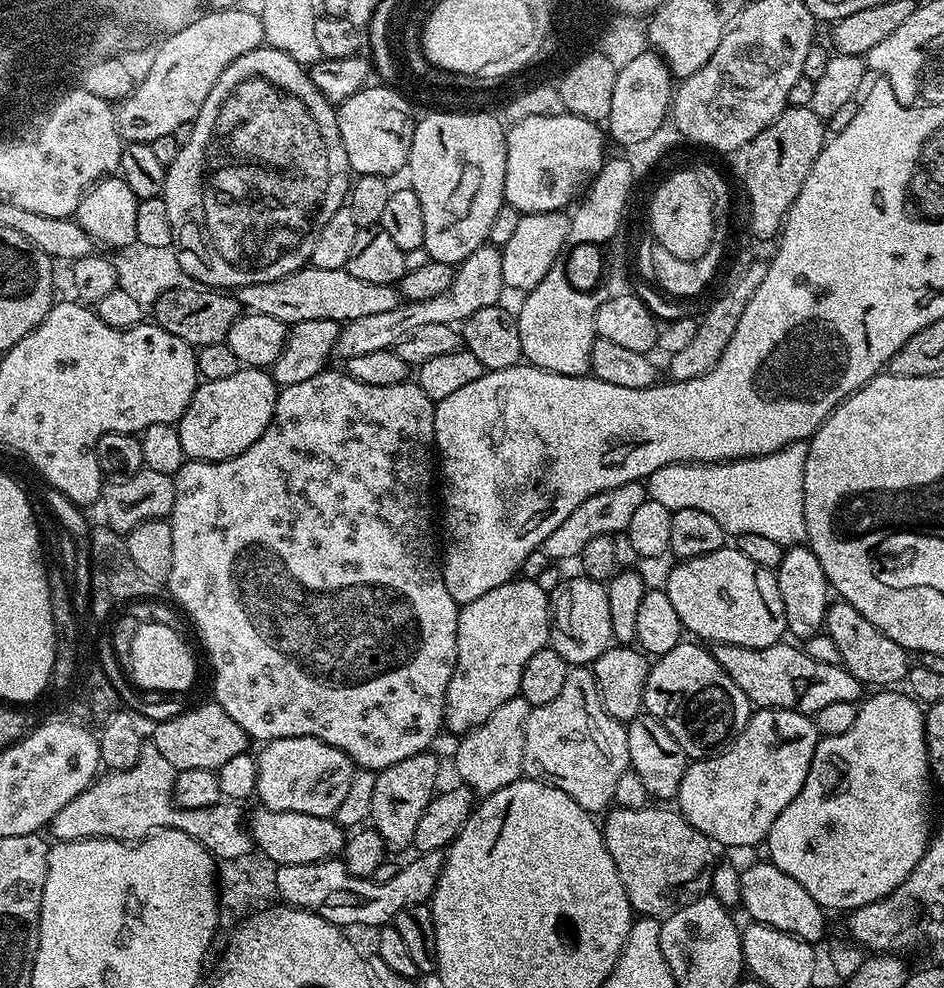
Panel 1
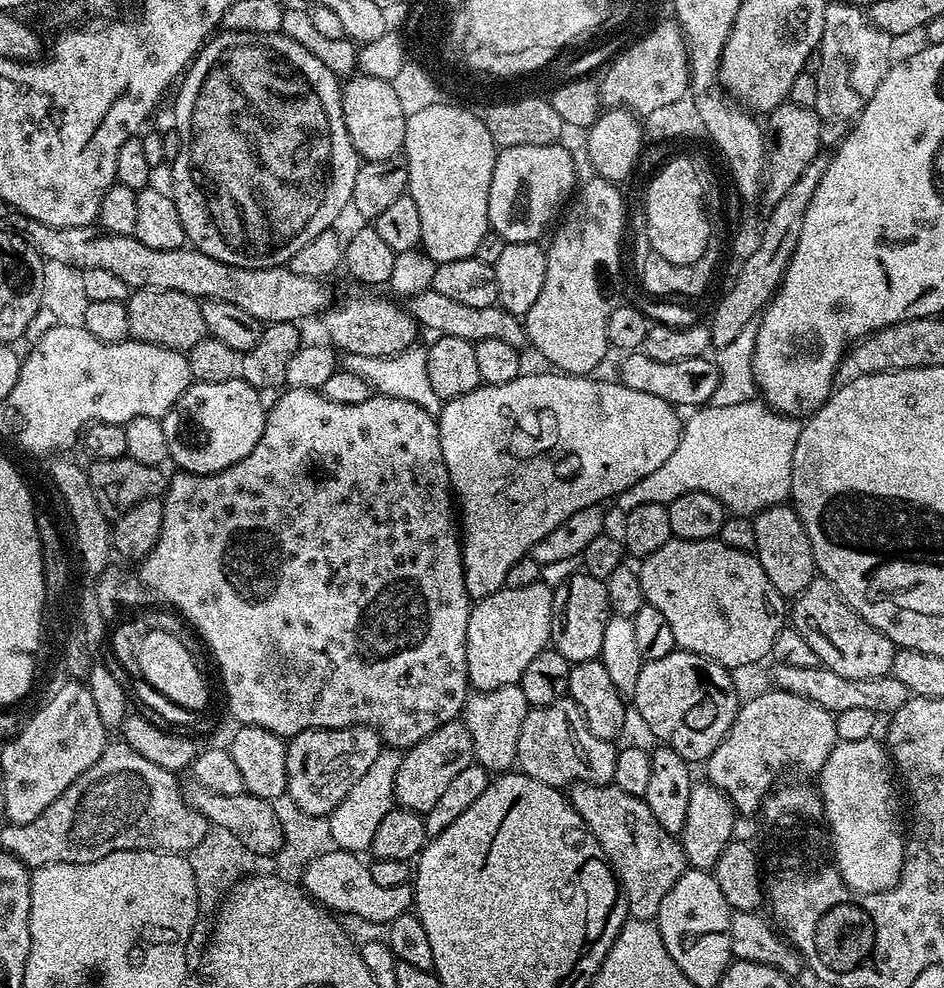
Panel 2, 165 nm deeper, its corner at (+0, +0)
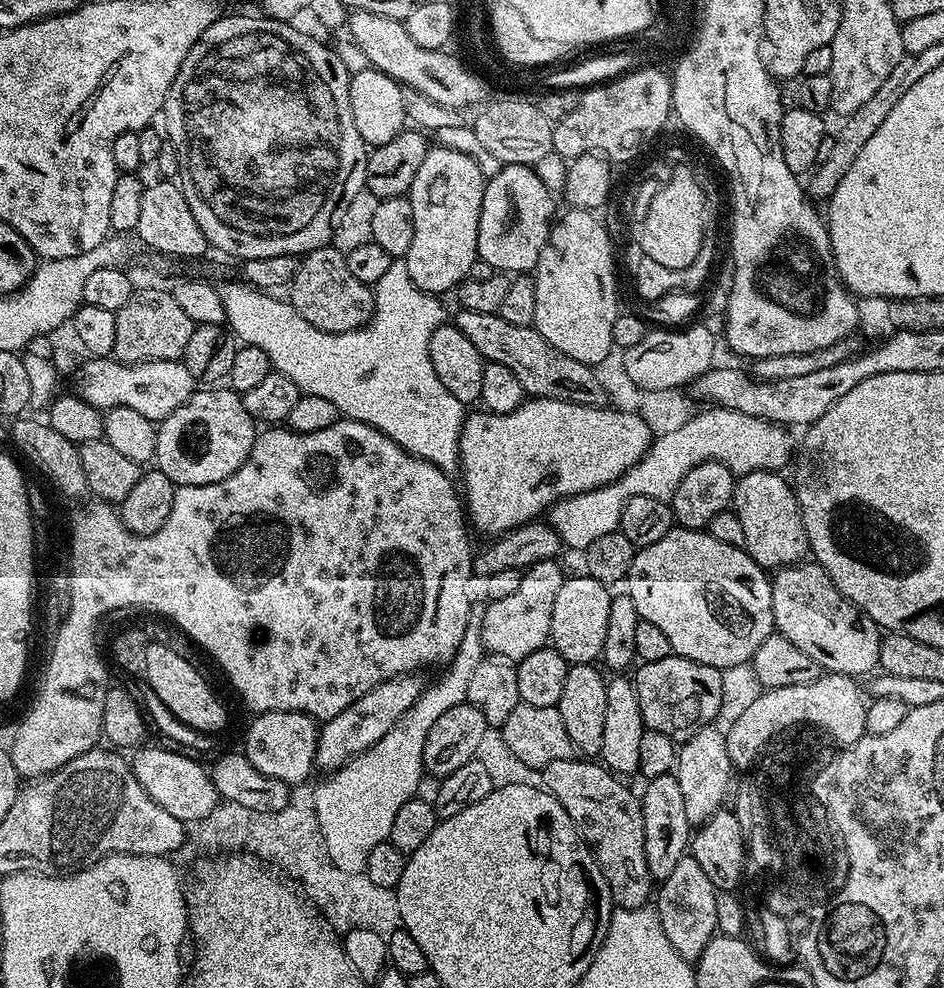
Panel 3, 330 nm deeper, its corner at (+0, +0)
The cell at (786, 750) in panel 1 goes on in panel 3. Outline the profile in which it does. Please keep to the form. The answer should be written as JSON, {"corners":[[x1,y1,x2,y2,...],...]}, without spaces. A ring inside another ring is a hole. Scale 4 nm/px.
{"corners":[[824,674,813,684,764,690,742,714,738,714,736,721,727,725,726,754,730,756,733,769,751,769,756,755,771,742,781,726,792,724,792,720,805,720,840,746,861,740,866,735,866,700,860,697,856,684,850,676]]}

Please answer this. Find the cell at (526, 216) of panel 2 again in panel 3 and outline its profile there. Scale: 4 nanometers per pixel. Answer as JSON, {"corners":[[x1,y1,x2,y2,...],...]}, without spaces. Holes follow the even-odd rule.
{"corners":[[505,164,501,167,498,174,487,177,486,183,484,185,484,193,482,194,482,214,480,215,480,221,478,222,478,250,476,251,477,257,486,261,486,263,497,273,500,274,528,274,535,269,538,258,542,254,542,246,546,246,548,241,548,234,552,230,554,223,554,215,552,216,552,211,555,210,556,204,552,201,552,196,554,196,553,189,546,187,542,182,542,178,538,178,535,167,529,166,527,164]]}

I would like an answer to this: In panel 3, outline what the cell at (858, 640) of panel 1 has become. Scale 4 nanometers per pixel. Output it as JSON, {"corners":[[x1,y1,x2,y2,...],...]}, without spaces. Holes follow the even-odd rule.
{"corners":[[815,562,792,564,779,569,771,582,775,631,790,638,798,650,810,654,825,673,861,678,879,665,880,625,842,595,823,566]]}

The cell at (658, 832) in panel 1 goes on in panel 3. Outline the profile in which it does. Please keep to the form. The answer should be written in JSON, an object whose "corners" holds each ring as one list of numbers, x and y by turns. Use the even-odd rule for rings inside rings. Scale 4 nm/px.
{"corners":[[588,758,550,762,539,776,544,791,562,805,566,814,570,814,577,832,592,849,596,865,610,886,613,905,616,908,645,907,653,899,654,881,646,866,640,796,632,793,617,773]]}

